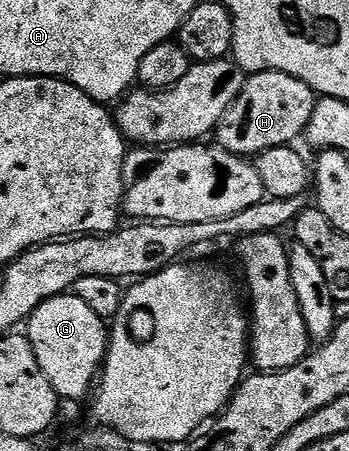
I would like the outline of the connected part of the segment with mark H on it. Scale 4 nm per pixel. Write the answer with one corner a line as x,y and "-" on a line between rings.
255,71
247,78
238,100
232,104
228,113
224,113
224,117
218,122
216,128
217,146
231,151
234,155
257,157
268,149
293,144
295,142
293,139
303,138
306,127
312,121
315,102
314,90
308,85
304,85
304,81
279,71

